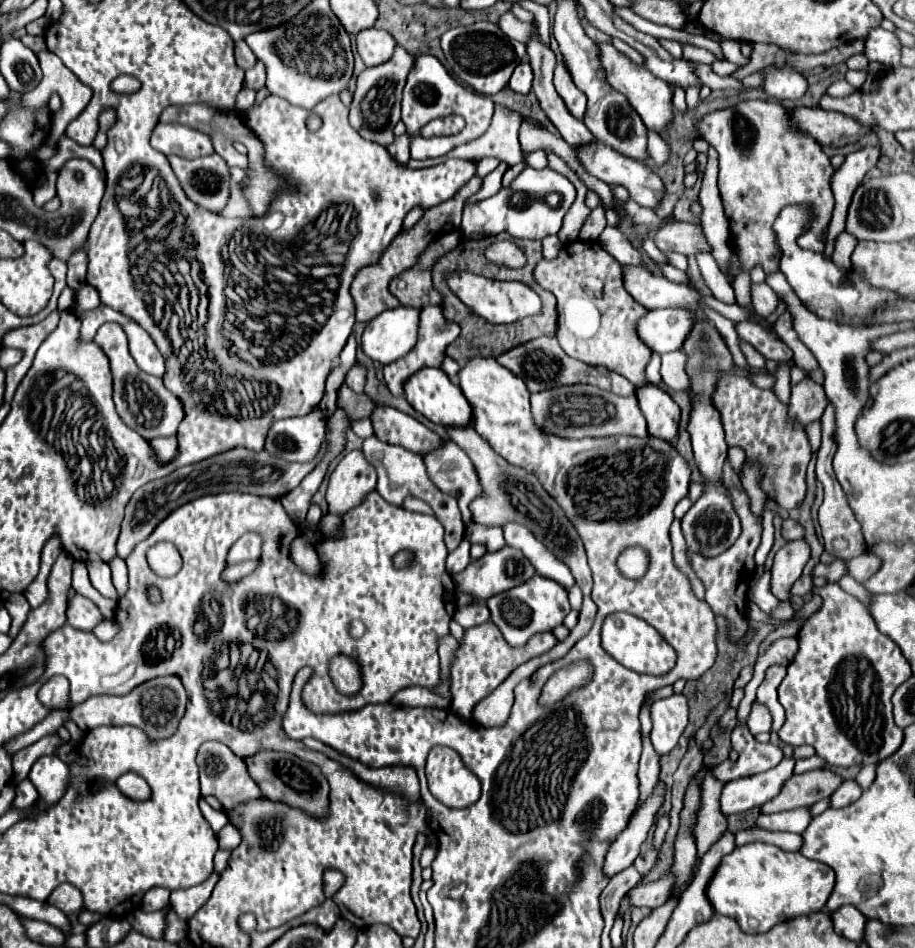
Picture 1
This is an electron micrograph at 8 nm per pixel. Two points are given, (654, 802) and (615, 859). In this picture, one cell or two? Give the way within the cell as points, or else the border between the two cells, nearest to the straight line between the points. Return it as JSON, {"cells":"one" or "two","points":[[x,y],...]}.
{"cells":"one","points":[[621,850]]}

